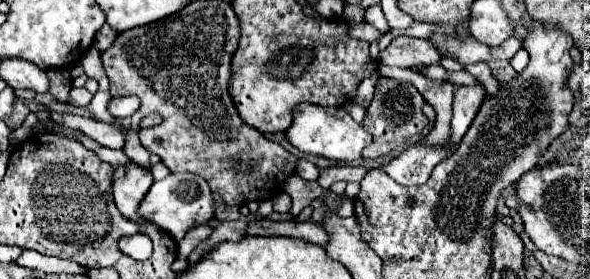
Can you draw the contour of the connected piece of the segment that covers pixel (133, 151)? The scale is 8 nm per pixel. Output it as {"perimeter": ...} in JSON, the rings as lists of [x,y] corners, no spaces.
{"perimeter":[[[117,125],[117,127],[125,133],[125,147],[123,147],[125,155],[127,155],[133,163],[137,163],[139,167],[151,169],[151,163],[149,163],[149,151],[139,143],[137,131],[135,131],[135,129],[127,129],[127,127],[121,127],[121,125]]]}

